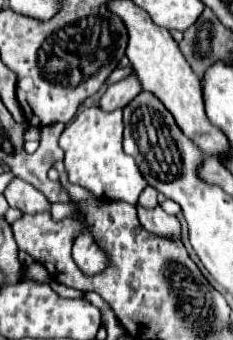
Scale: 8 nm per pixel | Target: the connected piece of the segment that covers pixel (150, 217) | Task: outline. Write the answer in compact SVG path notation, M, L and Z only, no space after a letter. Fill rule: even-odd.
M159 205L155 209L145 209L145 207L137 207L139 211L139 221L141 225L155 235L165 235L171 239L177 239L181 235L181 225L179 219L173 215L167 215Z

